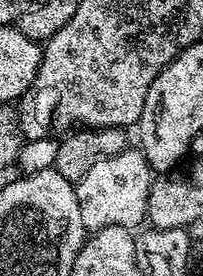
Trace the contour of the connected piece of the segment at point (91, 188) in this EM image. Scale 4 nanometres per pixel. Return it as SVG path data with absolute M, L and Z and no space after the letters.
M124 148L120 153L100 160L100 164L92 164L92 168L88 168L88 172L76 183L80 220L84 220L87 231L93 232L113 226L138 228L143 225L141 222L148 218L148 211L151 209L148 192L152 171L141 149L130 149Z

